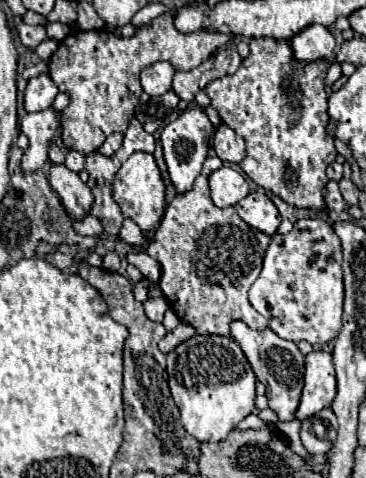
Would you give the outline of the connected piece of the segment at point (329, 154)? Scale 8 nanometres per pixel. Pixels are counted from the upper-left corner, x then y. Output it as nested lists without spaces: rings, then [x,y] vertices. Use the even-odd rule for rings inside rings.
[[[254,38],[250,42],[250,54],[242,60],[240,68],[232,76],[218,78],[206,86],[206,94],[212,100],[212,108],[220,114],[222,122],[240,134],[246,142],[246,158],[240,168],[250,180],[254,180],[264,190],[274,192],[286,204],[308,210],[328,210],[326,206],[326,168],[336,160],[338,152],[334,148],[332,136],[328,136],[328,96],[324,92],[324,78],[330,64],[326,60],[300,62],[292,56],[286,40],[276,38]]]

